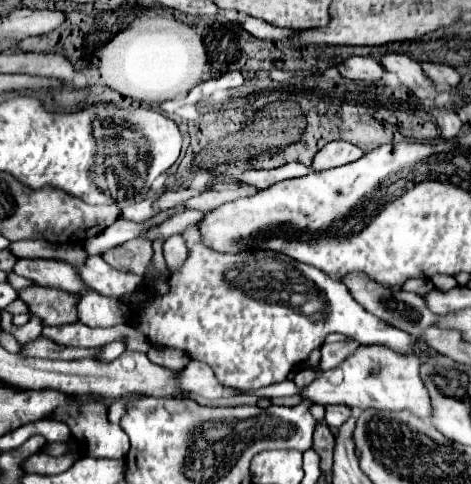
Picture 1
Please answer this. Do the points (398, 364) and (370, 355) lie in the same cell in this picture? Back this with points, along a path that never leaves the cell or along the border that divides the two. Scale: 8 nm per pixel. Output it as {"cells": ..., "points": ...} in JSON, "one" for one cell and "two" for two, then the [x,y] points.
{"cells":"one","points":[[384,354]]}

